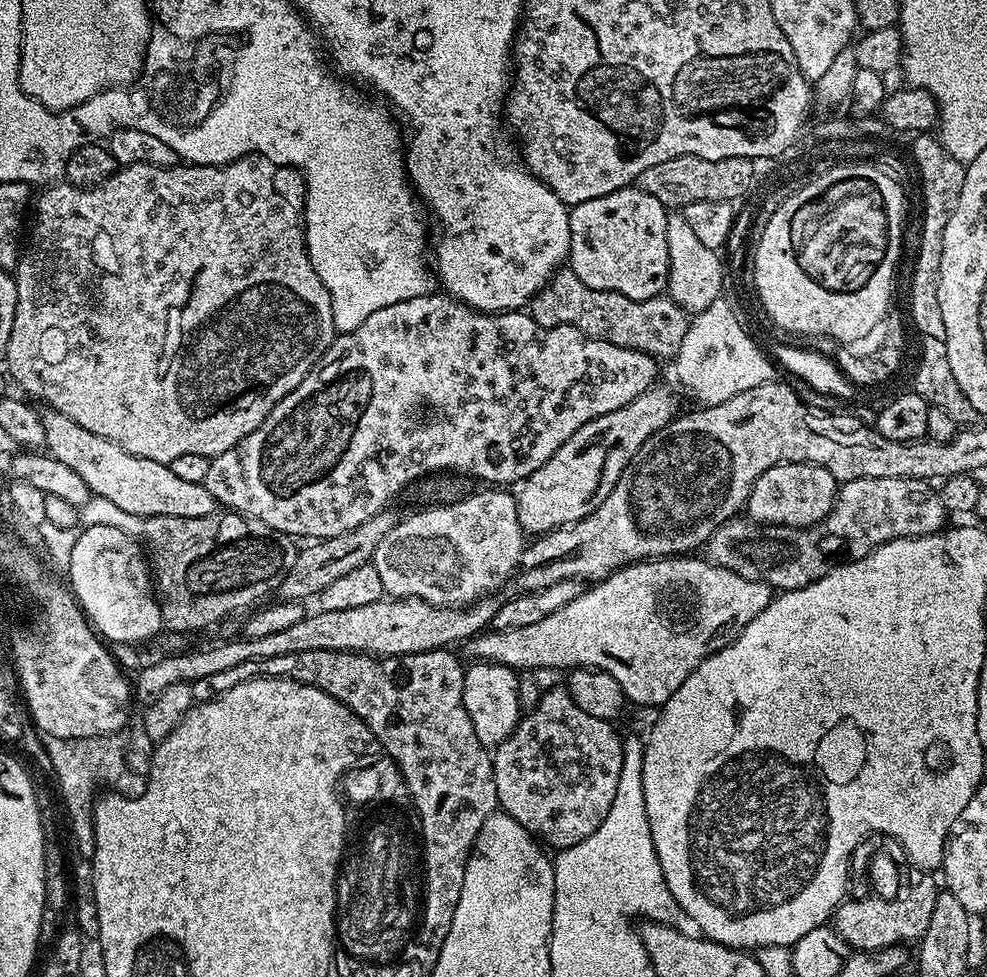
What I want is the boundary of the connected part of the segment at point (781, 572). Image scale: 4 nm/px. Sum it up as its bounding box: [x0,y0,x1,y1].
[706,478,946,590]

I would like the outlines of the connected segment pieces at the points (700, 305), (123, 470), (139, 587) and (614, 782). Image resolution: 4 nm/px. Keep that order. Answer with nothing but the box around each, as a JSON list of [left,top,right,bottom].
[[666,214,724,314],[40,411,217,518],[66,526,162,644],[491,687,624,849]]

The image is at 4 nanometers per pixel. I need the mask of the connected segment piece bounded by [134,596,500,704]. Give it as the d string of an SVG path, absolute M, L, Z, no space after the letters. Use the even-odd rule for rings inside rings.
M413 596L381 598L369 605L347 610L313 611L301 622L289 629L280 630L269 637L245 640L232 638L220 646L204 650L192 650L168 656L144 667L134 680L135 697L144 704L152 703L168 686L192 683L198 678L210 677L244 661L277 657L278 654L301 653L302 650L334 649L339 652L367 652L375 656L405 656L408 653L429 652L432 649L452 646L452 643L467 641L483 631L499 608L494 598L477 600L472 605L455 608L433 606L424 599Z

